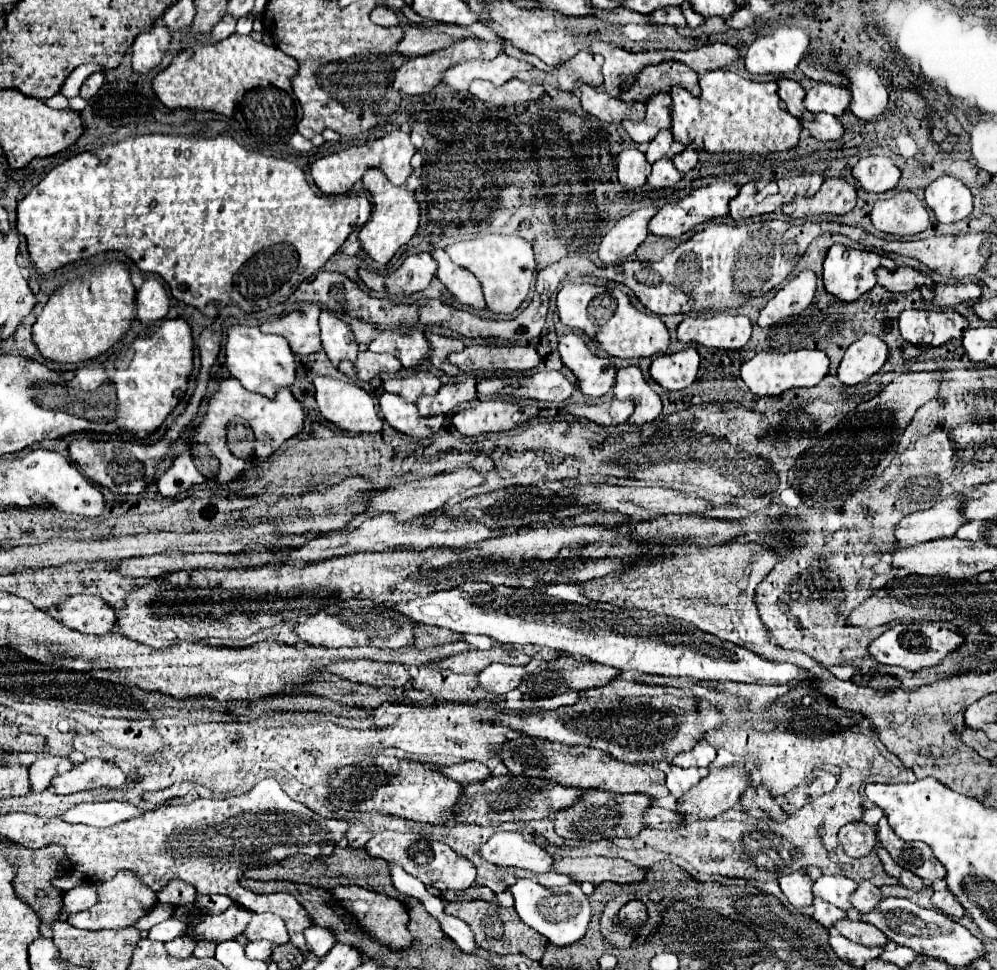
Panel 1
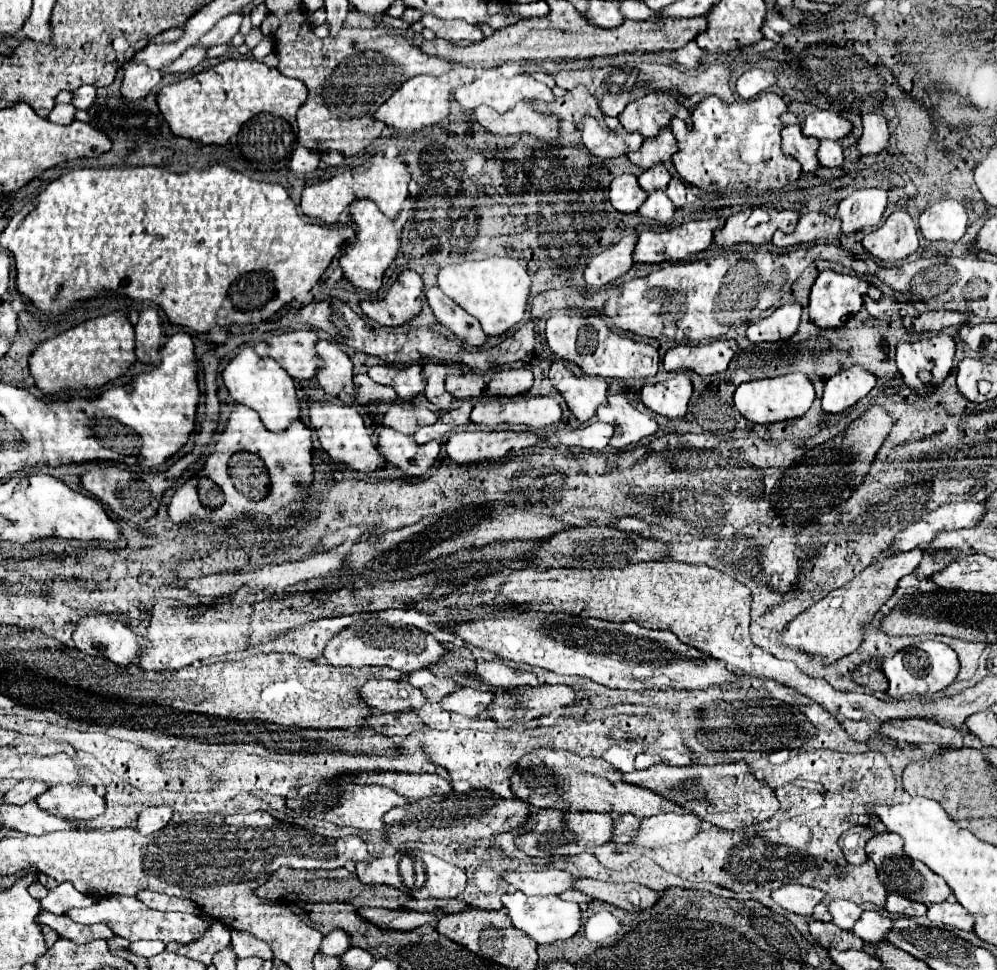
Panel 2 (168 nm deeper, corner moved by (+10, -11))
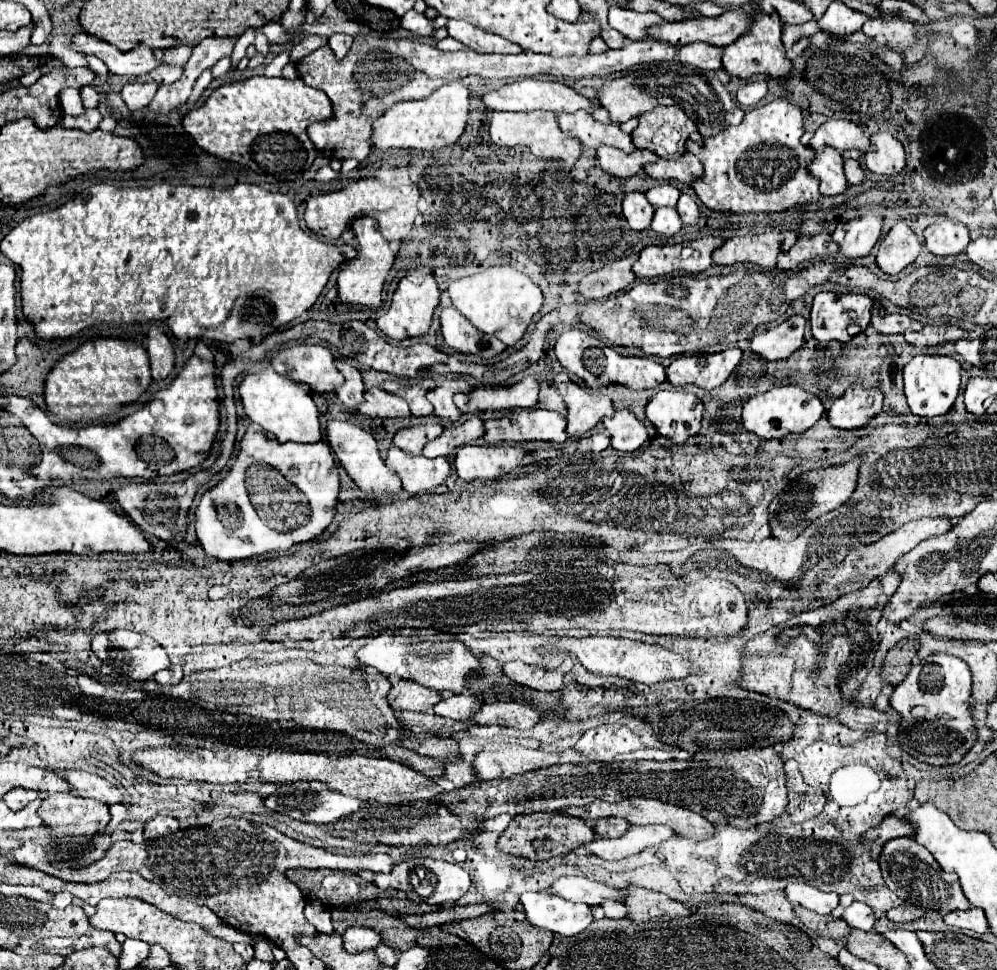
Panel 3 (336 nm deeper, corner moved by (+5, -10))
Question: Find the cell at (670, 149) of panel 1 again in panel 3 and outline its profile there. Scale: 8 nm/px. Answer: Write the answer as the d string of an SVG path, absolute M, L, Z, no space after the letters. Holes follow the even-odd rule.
M661 182L659 186L655 186L647 192L647 200L653 208L663 208L663 206L675 208L677 200L679 200L679 194L681 192L675 186L671 186L669 182Z

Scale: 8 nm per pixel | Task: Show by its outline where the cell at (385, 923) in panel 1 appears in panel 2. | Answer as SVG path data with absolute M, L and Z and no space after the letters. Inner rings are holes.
M358 907L358 915L362 919L370 921L372 925L378 925L380 929L398 929L398 931L410 931L418 925L430 923L436 915L434 913L416 913L416 911L394 911L394 909L382 909L382 907Z

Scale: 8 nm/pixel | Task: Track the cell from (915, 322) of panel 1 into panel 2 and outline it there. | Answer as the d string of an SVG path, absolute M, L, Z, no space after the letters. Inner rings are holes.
M932 335L896 345L896 363L902 379L916 393L924 395L928 387L940 385L952 369L954 337Z

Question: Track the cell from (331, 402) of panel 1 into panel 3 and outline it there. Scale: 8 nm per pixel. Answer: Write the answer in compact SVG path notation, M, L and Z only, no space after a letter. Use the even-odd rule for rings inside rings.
M331 420L329 426L327 426L327 440L329 440L329 446L333 448L335 456L339 458L341 466L347 470L347 474L351 476L355 486L361 488L369 500L373 500L377 496L397 494L401 490L399 478L381 460L379 450L377 450L377 442L375 442L375 438L369 432L361 430L355 424L349 424L349 422Z

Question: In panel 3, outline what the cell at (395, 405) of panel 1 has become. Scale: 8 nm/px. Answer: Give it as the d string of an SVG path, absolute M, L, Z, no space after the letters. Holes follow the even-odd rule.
M393 446L385 464L401 478L403 490L407 490L411 496L441 486L451 474L451 466L445 458L429 460L425 456L409 456Z

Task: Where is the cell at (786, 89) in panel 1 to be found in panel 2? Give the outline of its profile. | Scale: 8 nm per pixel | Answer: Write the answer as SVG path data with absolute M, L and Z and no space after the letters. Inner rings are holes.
M800 123L786 125L782 129L782 149L788 155L792 155L794 159L798 159L802 165L802 171L806 171L806 173L814 171L818 167L816 147L818 147L818 139L804 137Z

